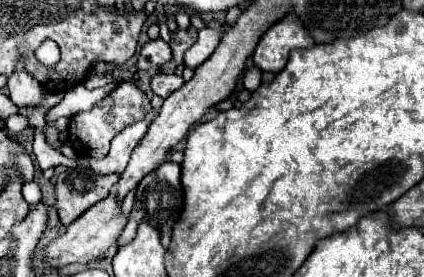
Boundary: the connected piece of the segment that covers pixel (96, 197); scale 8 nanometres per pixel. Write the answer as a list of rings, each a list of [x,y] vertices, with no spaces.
[[[66,169],[56,179],[56,209],[62,225],[70,225],[86,209],[106,199],[118,175],[98,175],[92,169]]]

